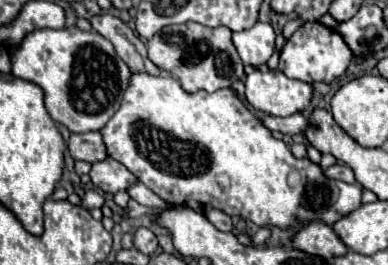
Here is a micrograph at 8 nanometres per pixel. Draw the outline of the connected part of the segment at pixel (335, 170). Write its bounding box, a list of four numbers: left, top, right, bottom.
[324,164,356,184]

